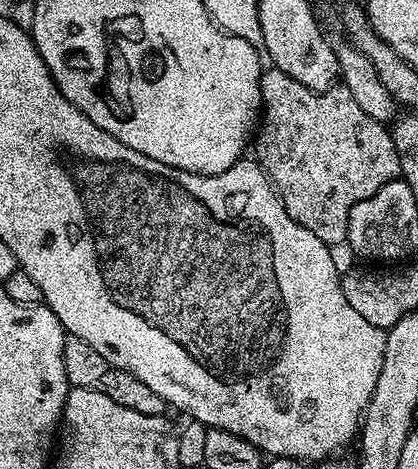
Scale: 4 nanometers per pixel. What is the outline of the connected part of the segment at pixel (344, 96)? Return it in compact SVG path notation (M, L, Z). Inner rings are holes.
M276 66L263 70L260 93L262 110L252 143L253 158L269 177L270 186L292 221L304 225L308 233L316 233L316 237L327 245L346 241L348 217L355 205L372 197L372 193L388 185L388 181L401 176L400 157L396 153L391 128L368 117L346 87L335 85L326 91L313 91L300 85L300 81L292 81L288 73Z

